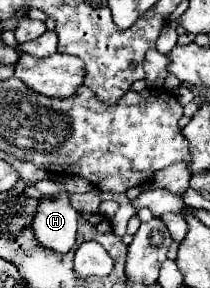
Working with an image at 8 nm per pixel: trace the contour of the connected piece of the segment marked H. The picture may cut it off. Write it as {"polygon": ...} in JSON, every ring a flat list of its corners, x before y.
{"polygon":[[59,191,57,195,43,197,37,201,31,227,37,235,37,241,43,247,59,253,67,253,75,245,77,219,79,213,71,207,69,193]]}

